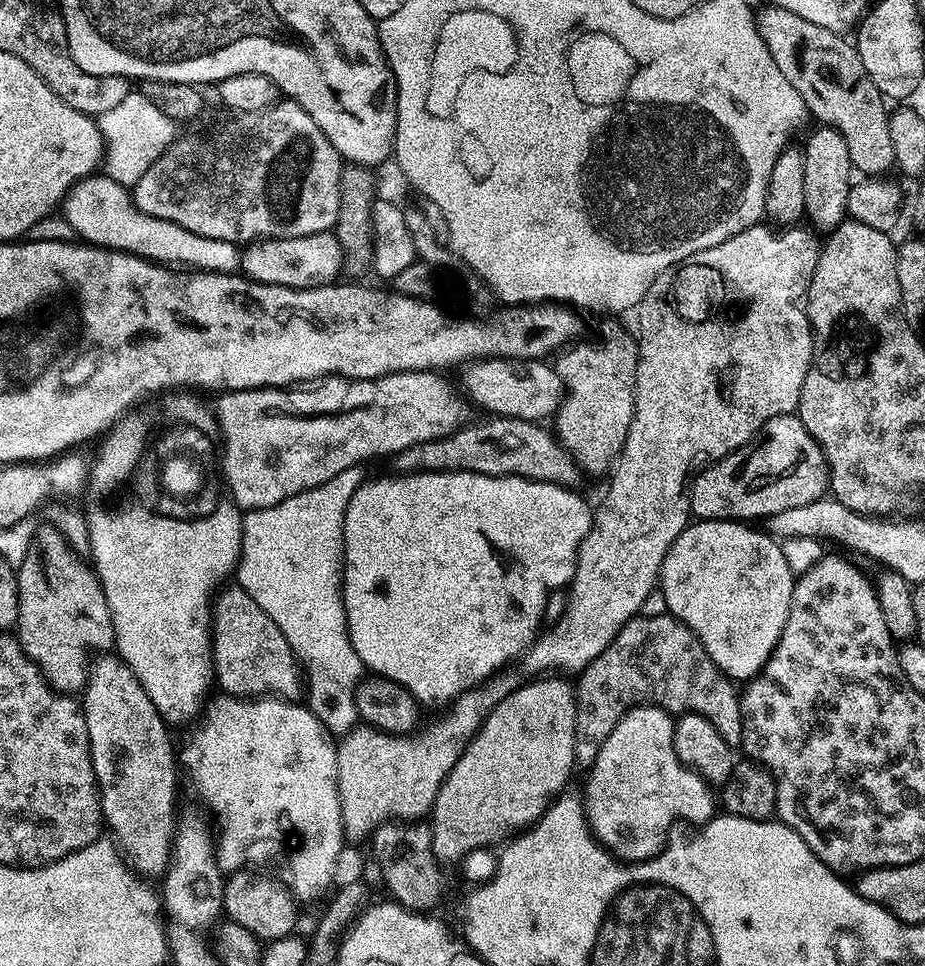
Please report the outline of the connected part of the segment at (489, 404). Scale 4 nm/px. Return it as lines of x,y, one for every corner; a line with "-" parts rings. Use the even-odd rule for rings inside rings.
543,359
538,360
483,360
476,362
467,369
468,388
472,394
471,399
478,400
482,407
492,411
500,418
509,420
534,420
544,422
559,409
565,395
566,389
555,367

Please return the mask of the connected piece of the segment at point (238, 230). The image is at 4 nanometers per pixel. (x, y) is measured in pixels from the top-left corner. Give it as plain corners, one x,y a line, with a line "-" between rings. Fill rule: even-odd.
281,98
274,106
266,110
257,112
241,112
233,115
232,120
224,124
221,132
212,132
209,136
196,136
193,140
184,141
183,138
173,142
161,156
138,178
138,182
131,189
131,197
135,200
138,210
152,215
154,218
165,219
166,222
176,223
196,235
202,235
210,239
228,240
233,242
253,242
259,238
294,239
304,235
316,235
319,232
331,232
335,229
336,219
338,218
338,202
340,201
340,170
342,167
342,157
338,149
332,145
330,138
318,130
318,122
302,110
293,100

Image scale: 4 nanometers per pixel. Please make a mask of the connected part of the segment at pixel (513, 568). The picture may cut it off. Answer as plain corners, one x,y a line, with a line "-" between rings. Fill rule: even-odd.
410,472
407,474
396,474
400,476
380,476
377,480
365,479
358,490
354,490
354,498
350,498
350,506
346,506
346,518
344,519
344,609
346,610
346,622
348,623
348,633
350,642
358,654
358,658
363,662
365,669
369,673
377,676
385,676
394,682
398,682
407,688
417,701
442,700
453,697
470,687
475,687
478,681
487,679
497,668
502,665
512,654
519,655
528,645
536,639
538,629
541,627
540,619
544,616
544,607
548,604
548,595
555,588
563,589
571,581
576,572
576,555
580,552
580,543
586,538
586,534
592,525
593,509
588,508
588,504
577,493
570,488
562,488
558,484
543,484
537,480
524,480
520,476
487,476
477,472

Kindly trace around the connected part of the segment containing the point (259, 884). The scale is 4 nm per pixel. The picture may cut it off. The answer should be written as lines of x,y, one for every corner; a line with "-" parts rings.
233,871
224,882
222,912
231,923
246,926
261,942
293,935
297,897
283,879
263,876
260,872

